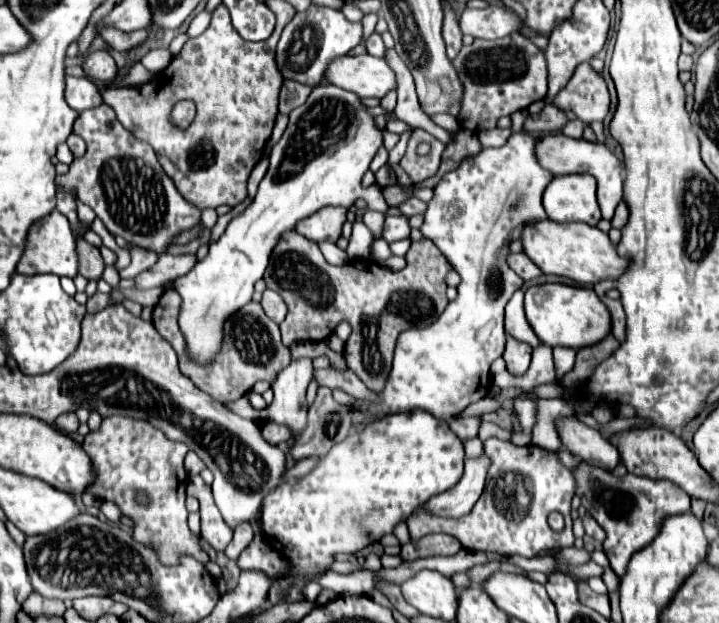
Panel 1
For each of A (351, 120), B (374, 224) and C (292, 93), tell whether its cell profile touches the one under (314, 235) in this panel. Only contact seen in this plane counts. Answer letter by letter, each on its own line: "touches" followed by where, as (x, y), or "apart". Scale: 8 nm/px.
A: touches (319, 209)
B: apart
C: apart

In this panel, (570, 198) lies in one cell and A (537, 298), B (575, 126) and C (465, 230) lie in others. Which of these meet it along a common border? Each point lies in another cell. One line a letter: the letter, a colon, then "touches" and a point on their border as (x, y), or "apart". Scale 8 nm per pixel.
A: apart
B: apart
C: touches (542, 196)

